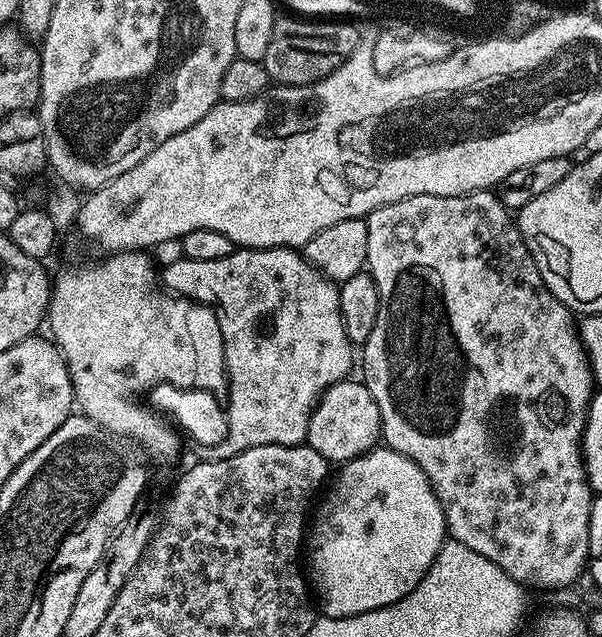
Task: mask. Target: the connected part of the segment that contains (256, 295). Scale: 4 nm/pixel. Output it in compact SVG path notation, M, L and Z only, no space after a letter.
M237 247L226 258L217 258L214 262L194 262L193 260L180 259L172 265L162 268L162 279L167 284L172 284L178 290L180 297L195 300L201 306L211 306L218 318L218 326L222 330L224 339L224 367L226 369L226 389L228 388L228 402L226 400L226 413L228 417L229 434L220 444L207 449L206 456L210 460L225 460L234 454L242 454L254 446L270 446L281 444L302 444L308 439L308 423L312 411L320 403L320 397L328 388L334 386L339 380L345 379L352 368L352 351L354 345L348 339L346 326L342 322L340 313L340 290L333 281L329 280L323 272L311 264L299 251L291 248L242 248Z

